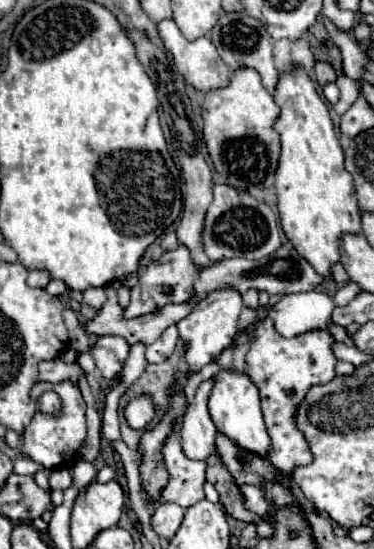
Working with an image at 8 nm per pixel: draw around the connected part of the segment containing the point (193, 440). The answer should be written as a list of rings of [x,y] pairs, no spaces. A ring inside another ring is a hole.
[[[215,378],[203,380],[197,388],[195,400],[187,406],[183,426],[181,426],[181,446],[187,458],[191,460],[205,460],[215,452],[215,434],[217,428],[209,416],[207,400],[211,394],[211,388],[215,386]]]

